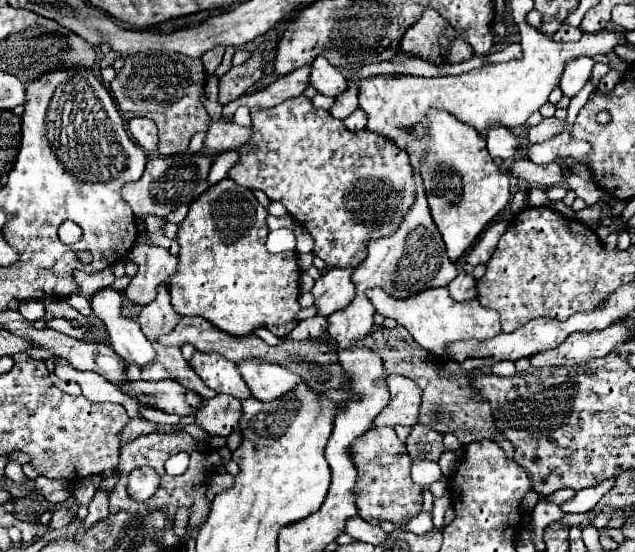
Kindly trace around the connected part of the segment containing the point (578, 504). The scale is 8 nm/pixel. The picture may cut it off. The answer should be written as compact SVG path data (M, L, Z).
M613 478L613 480L605 480L605 482L601 482L601 486L597 486L597 488L579 490L571 500L567 500L567 502L561 504L561 510L563 510L565 514L593 510L593 508L597 506L597 502L601 500L601 496L607 494L607 490L613 488L613 484L615 484L615 478Z

